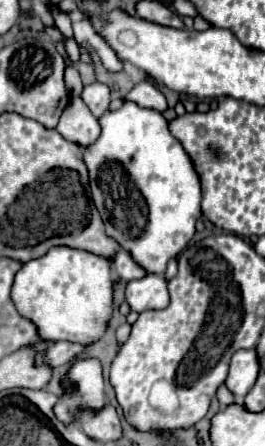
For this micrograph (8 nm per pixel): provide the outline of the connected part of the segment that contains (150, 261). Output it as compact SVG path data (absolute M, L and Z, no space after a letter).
M125 101L119 111L109 111L99 117L99 123L99 139L83 153L83 161L89 169L91 199L101 213L107 235L113 237L147 273L163 275L167 261L177 257L195 235L195 223L201 217L199 177L189 155L169 133L167 119L159 111L143 109L137 103Z

